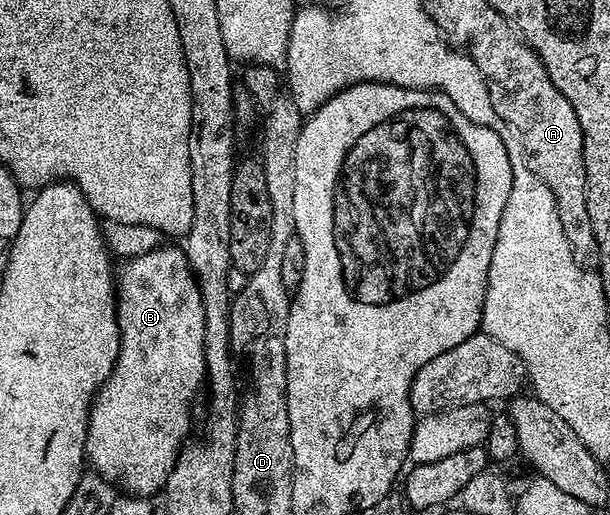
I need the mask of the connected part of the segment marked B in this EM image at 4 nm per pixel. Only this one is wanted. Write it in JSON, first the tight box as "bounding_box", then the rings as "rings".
{"bounding_box":[84,245,208,497],"rings":[[[161,245],[155,247],[150,253],[142,253],[142,257],[123,260],[115,272],[114,286],[116,289],[116,321],[120,330],[120,348],[118,349],[116,363],[111,367],[110,377],[96,392],[96,398],[92,401],[92,408],[88,410],[88,432],[84,442],[84,453],[87,466],[95,474],[101,475],[103,479],[107,479],[109,483],[119,488],[121,492],[131,496],[152,497],[155,491],[157,494],[164,490],[164,482],[168,479],[170,469],[176,464],[176,458],[180,455],[180,448],[189,438],[188,430],[192,427],[192,402],[195,401],[196,394],[199,391],[203,392],[206,387],[208,370],[204,364],[202,297],[200,296],[200,286],[196,283],[196,276],[192,274],[188,259],[179,246],[167,247],[167,245]]]}

